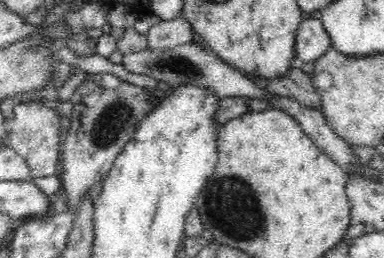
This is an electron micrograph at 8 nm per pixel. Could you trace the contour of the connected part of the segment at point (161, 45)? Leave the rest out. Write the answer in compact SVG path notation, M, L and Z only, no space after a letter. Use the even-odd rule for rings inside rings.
M177 17L157 23L148 30L149 49L174 49L193 40L193 25L185 18Z

